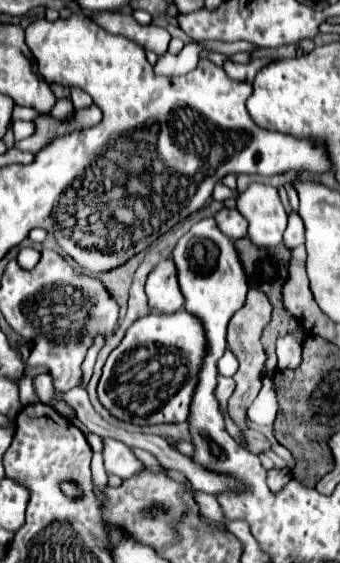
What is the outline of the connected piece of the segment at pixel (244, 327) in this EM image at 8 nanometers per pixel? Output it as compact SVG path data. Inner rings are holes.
M249 289L247 293L247 301L245 305L231 317L229 321L229 327L227 327L227 341L229 341L229 349L231 353L237 357L239 361L239 371L233 375L233 381L235 381L235 391L233 395L229 397L229 403L227 403L227 413L229 417L233 419L233 423L237 427L245 427L245 417L247 417L247 409L249 405L255 401L255 397L259 395L259 389L261 389L261 367L265 363L265 351L263 351L263 345L259 341L263 329L269 325L271 321L271 303L267 299L267 295L263 291L257 291L257 289Z

